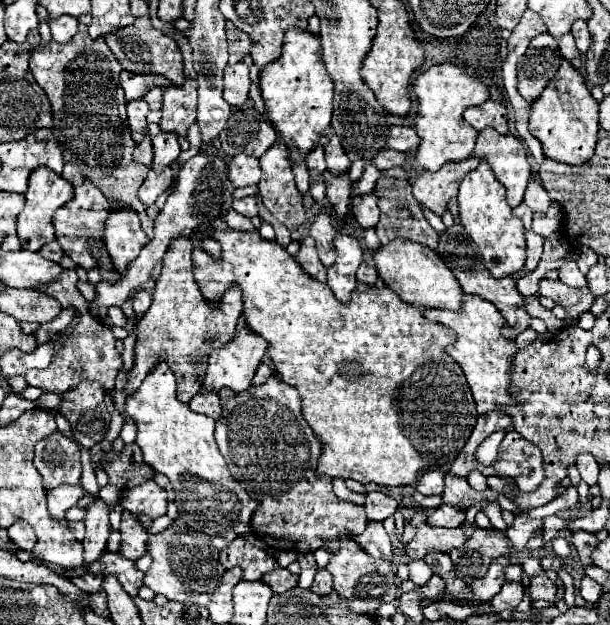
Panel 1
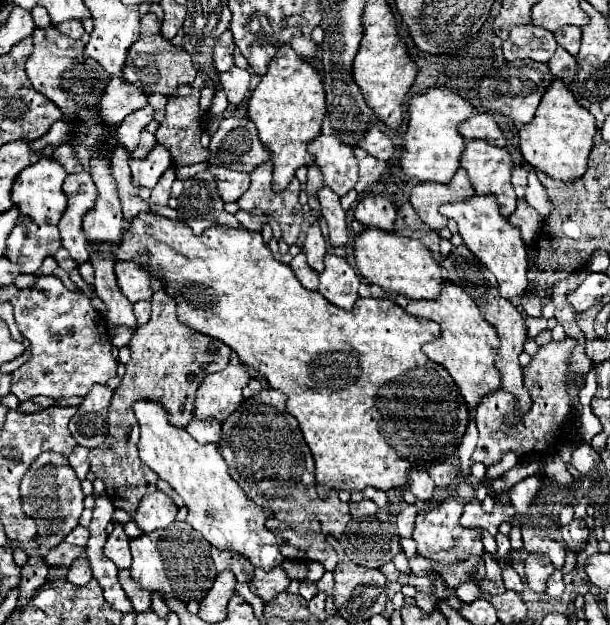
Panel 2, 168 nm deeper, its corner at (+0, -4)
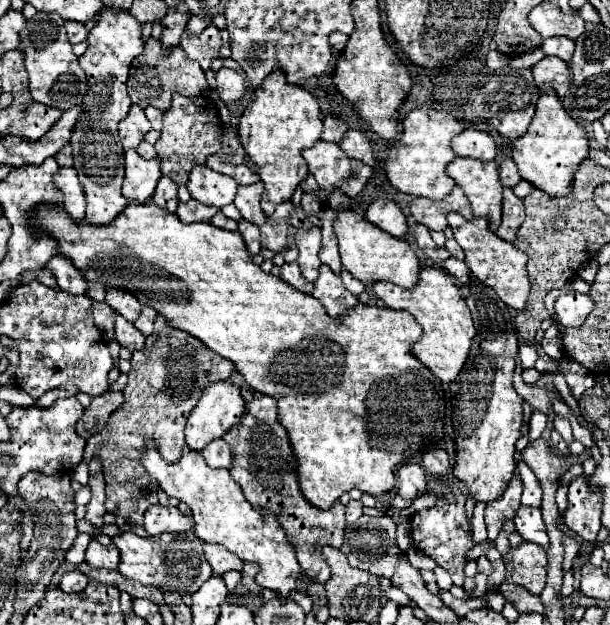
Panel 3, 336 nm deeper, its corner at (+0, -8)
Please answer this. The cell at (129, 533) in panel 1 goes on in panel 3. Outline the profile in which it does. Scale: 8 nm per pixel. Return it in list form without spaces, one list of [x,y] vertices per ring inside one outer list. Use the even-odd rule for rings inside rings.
[[[97,541],[89,543],[89,549],[85,553],[85,563],[91,569],[117,569],[119,565],[119,553],[115,547],[101,547]]]

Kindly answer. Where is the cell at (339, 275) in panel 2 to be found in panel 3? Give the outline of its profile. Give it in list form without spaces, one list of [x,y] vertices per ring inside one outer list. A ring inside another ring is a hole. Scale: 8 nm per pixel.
[[[321,265],[319,271],[321,273],[319,279],[315,281],[315,289],[311,295],[323,303],[331,317],[341,317],[347,309],[359,303],[357,297],[343,287],[341,277],[335,275],[327,265]]]

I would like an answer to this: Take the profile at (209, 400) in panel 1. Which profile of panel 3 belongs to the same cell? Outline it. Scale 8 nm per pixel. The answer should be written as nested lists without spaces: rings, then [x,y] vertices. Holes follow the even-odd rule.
[[[223,439],[211,441],[211,443],[201,451],[201,455],[205,457],[205,461],[207,461],[207,465],[209,465],[211,469],[219,469],[219,467],[231,469],[231,449],[223,443]]]

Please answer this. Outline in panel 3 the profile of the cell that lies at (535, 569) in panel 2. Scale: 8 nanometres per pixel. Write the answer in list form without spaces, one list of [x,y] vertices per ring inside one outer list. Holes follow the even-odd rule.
[[[523,541],[519,547],[509,547],[509,551],[503,553],[503,563],[509,583],[521,585],[533,595],[541,595],[547,581],[547,557],[539,545]]]

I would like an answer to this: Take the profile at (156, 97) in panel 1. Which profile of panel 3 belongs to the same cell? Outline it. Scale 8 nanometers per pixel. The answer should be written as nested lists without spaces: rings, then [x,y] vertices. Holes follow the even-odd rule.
[[[147,107],[145,109],[145,115],[147,115],[147,119],[149,119],[149,123],[151,123],[151,129],[155,129],[155,131],[161,131],[161,117],[163,117],[163,111],[159,111],[159,109],[155,109],[155,107]]]

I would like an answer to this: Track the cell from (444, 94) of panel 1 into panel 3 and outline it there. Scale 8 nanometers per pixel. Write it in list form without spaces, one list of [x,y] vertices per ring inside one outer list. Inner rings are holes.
[[[413,109],[403,121],[401,139],[389,149],[385,161],[385,173],[389,183],[401,191],[415,197],[443,199],[455,187],[453,179],[445,175],[445,167],[455,159],[451,151],[451,139],[463,131],[463,123],[453,119],[449,113],[439,113],[431,109]]]

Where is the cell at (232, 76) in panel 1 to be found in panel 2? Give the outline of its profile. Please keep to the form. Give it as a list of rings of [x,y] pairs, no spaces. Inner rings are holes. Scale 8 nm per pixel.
[[[233,67],[233,69],[225,71],[225,73],[221,73],[219,81],[221,81],[221,89],[225,91],[229,103],[231,105],[241,105],[243,99],[247,97],[251,75],[245,69]]]

